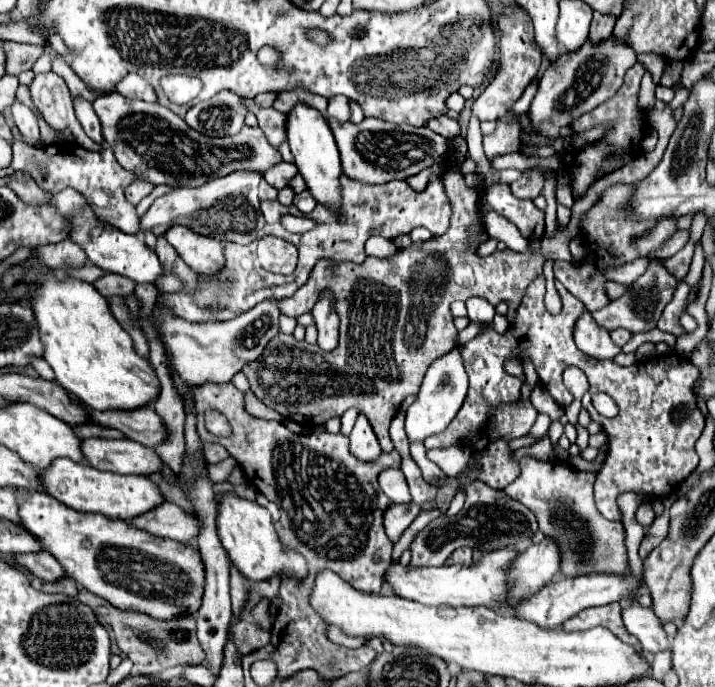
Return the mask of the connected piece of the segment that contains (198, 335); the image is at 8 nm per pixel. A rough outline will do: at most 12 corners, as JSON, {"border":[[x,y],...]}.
{"border":[[274,298],[230,322],[152,310],[188,386],[230,382],[280,332]]}

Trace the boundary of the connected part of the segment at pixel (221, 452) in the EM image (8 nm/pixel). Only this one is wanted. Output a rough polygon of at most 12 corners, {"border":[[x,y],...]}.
{"border":[[205,443],[204,456],[209,464],[230,455],[218,443]]}

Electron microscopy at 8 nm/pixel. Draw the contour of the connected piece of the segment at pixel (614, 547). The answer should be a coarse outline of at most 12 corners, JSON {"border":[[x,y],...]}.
{"border":[[532,456],[504,494],[560,550],[560,574],[628,572],[594,472]]}

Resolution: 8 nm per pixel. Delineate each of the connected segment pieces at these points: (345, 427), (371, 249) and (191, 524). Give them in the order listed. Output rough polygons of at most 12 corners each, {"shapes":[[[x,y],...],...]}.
{"shapes":[[[350,410],[342,416],[342,432],[344,436],[350,434],[358,410]],[[370,236],[366,254],[388,258],[398,248],[392,240]],[[170,502],[126,522],[186,544],[198,520]]]}

